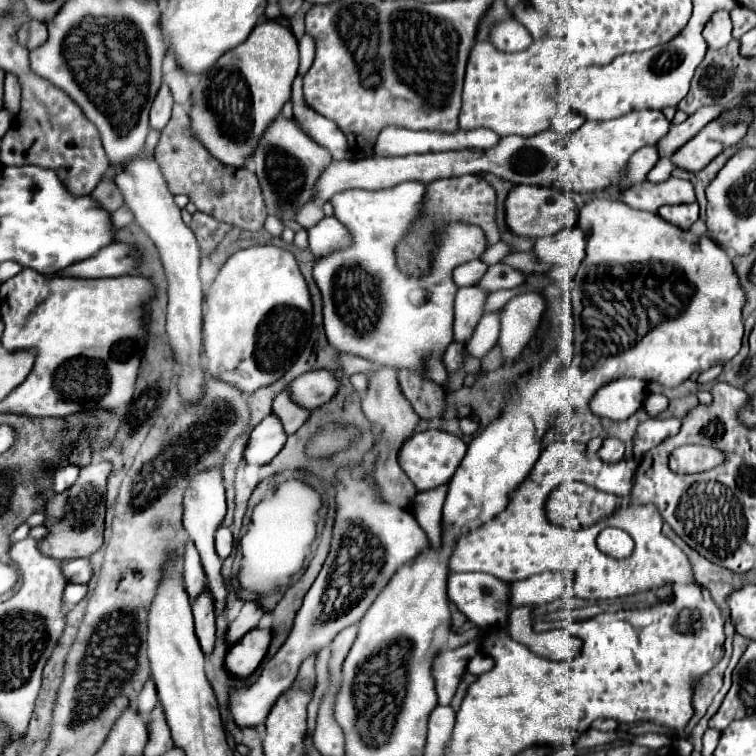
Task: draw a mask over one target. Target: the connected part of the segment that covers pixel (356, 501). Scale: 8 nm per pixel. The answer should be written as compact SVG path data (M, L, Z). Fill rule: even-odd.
M362 463L358 469L342 469L342 473L338 473L338 513L334 523L332 549L318 579L304 597L304 607L296 615L294 629L282 649L278 649L278 653L266 663L266 671L260 673L256 683L252 683L248 689L230 691L230 713L240 729L256 727L262 723L268 717L276 697L290 689L294 683L292 679L298 673L298 665L310 653L316 653L328 645L338 631L358 623L376 595L386 587L394 571L428 547L426 533L420 529L410 511L378 501L374 485L366 481L374 465L376 463Z

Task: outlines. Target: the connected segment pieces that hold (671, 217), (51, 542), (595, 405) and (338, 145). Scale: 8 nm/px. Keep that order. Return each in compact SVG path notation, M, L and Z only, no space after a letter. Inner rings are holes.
M698 203L692 205L672 205L672 207L662 207L660 217L664 221L670 221L672 225L678 225L680 229L690 229L690 225L698 219Z
M92 463L86 469L80 469L78 481L66 489L62 495L54 495L50 505L46 505L46 527L50 535L38 541L38 549L42 555L52 559L78 559L90 557L96 553L104 543L104 513L106 513L106 479L112 471L112 463Z
M624 377L604 385L590 401L590 411L596 417L608 417L614 421L628 419L636 413L648 397L648 383L644 379Z
M298 75L294 79L292 85L292 101L294 101L294 115L298 117L298 121L302 121L302 127L316 137L316 141L320 145L326 145L326 149L330 149L332 159L346 159L350 157L350 147L348 141L344 137L344 133L336 127L334 121L326 119L324 115L316 113L314 109L310 109L304 101L302 95L302 75Z

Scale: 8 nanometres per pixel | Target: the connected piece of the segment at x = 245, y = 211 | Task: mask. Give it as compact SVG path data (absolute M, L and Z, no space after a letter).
M174 103L172 117L168 125L162 129L162 137L158 141L154 155L162 167L162 173L166 177L172 195L188 195L198 211L222 223L230 223L246 231L258 231L264 227L268 213L256 175L248 169L234 169L228 165L220 165L220 161L214 159L206 151L206 147L194 137L190 129L188 111L182 105Z

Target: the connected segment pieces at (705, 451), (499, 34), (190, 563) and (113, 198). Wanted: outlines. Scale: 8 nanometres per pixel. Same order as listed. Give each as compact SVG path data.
M684 445L674 449L670 455L670 469L676 473L700 473L720 465L724 461L724 453L714 447L704 445Z
M506 19L492 29L492 43L500 51L522 51L532 43L532 35L516 19Z
M190 541L190 545L186 547L186 553L184 553L182 579L184 579L184 589L190 597L190 601L194 601L204 589L204 573L202 573L202 563L200 563L198 551L194 549L192 541Z
M102 179L98 183L98 187L92 191L92 197L102 205L102 209L106 209L108 213L114 213L118 207L124 205L124 199L122 199L122 193L120 189L116 187L114 181L108 181L108 179Z

